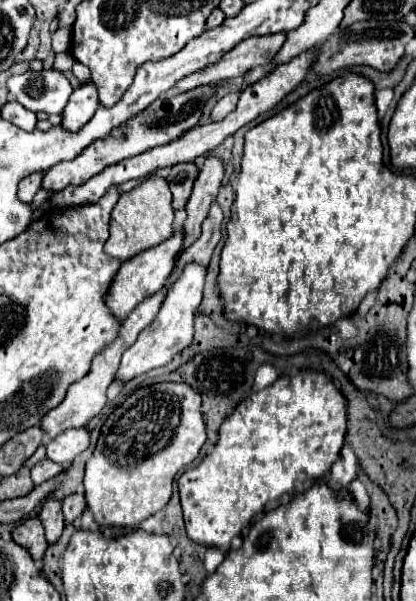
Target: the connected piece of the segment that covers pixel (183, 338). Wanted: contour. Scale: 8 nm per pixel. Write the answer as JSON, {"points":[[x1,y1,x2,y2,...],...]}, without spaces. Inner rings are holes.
{"points":[[188,263,188,267,184,269,182,277,170,289,170,295,166,297,166,303,162,303,162,311,158,313,158,319,154,319,154,323,150,323,150,327,146,327,138,335,136,343,124,351,120,367,116,371,116,381,128,383,130,379,134,379,134,377,138,377,142,373,148,373,150,369,168,365,178,353,182,353,192,343,192,337,194,337,194,315,196,315,198,305,202,301,204,275,206,275,206,269,202,265]]}

